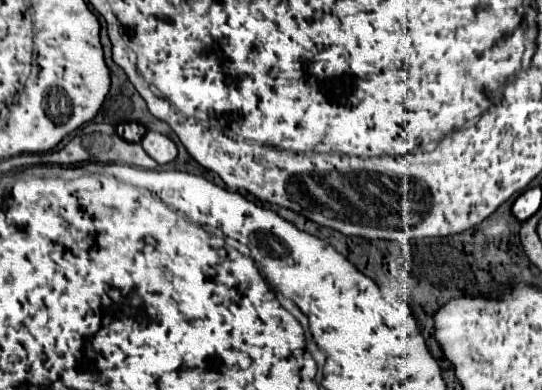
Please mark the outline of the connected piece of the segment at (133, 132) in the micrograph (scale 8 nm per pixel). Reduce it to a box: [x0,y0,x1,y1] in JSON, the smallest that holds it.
[126,122,146,142]

